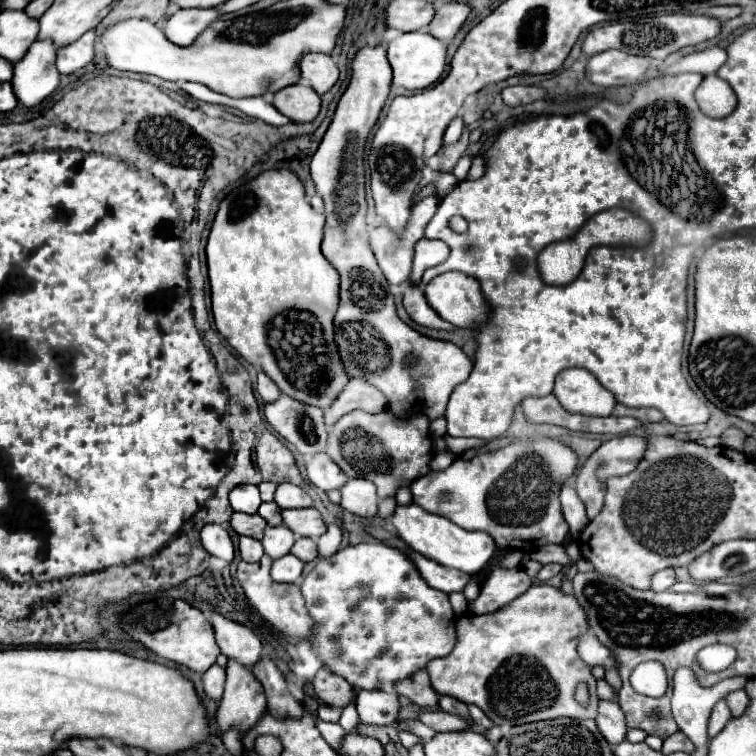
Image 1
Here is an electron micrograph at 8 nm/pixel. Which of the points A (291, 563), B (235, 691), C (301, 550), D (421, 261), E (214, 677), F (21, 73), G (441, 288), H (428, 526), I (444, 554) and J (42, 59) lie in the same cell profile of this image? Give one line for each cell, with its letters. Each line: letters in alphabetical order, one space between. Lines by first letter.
A
B
C
D
E
F J
G
H I

